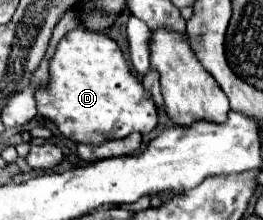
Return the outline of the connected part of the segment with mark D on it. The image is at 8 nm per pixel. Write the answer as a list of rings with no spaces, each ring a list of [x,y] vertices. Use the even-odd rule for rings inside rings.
[[[82,26],[66,32],[48,62],[48,74],[48,84],[34,92],[38,114],[54,122],[74,142],[102,144],[130,132],[148,134],[158,124],[152,96],[132,76],[118,44],[104,32],[84,30]]]

